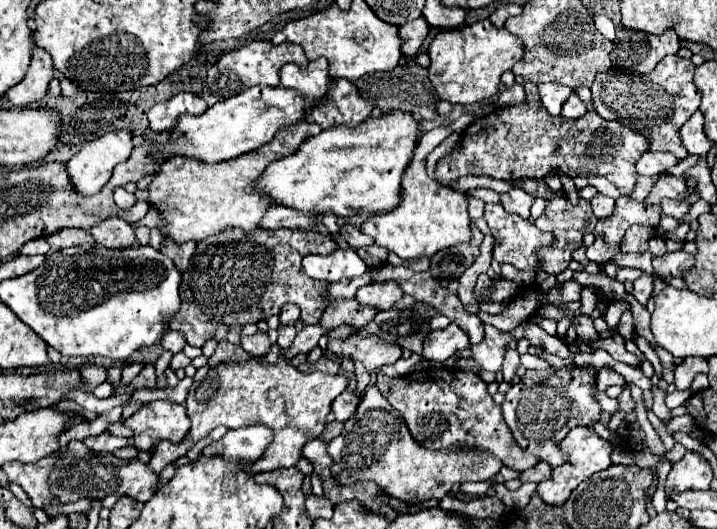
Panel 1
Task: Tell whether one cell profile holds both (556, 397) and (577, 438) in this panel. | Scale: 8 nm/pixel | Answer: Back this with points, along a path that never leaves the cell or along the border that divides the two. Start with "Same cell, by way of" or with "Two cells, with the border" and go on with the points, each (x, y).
Two cells, with the border (552, 469), (559, 467), (567, 459), (567, 456), (561, 452), (557, 444), (562, 439), (565, 439), (566, 435), (574, 427), (592, 427)

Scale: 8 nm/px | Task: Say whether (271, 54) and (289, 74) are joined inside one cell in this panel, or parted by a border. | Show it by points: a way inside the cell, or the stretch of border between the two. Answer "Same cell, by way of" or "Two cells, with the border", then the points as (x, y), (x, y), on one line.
Two cells, with the border (280, 86), (279, 72), (280, 69), (286, 63), (294, 62), (295, 64), (301, 65), (304, 68), (309, 62)

